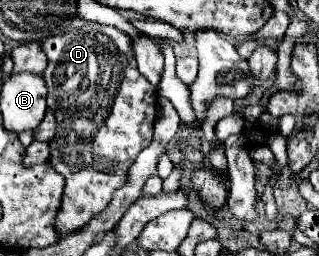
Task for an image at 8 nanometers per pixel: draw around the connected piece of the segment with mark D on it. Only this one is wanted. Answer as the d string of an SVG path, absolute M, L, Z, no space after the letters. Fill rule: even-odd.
M95 24L93 28L97 28L97 32L67 32L63 36L49 36L47 40L41 40L43 52L49 58L49 66L43 72L49 88L47 106L55 112L59 128L55 140L51 142L49 162L65 176L67 182L57 216L61 236L79 230L109 204L115 188L123 186L131 160L135 160L135 156L151 142L151 128L157 116L157 92L137 72L129 36L111 26ZM81 112L99 112L99 118L87 118Z

